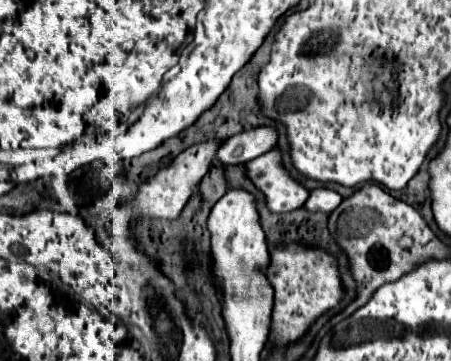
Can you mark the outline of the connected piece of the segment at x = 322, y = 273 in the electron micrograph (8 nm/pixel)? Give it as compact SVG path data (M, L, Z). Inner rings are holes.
M296 243L288 247L276 247L272 251L270 267L266 275L274 287L274 311L270 337L276 345L292 343L302 337L308 327L328 309L332 309L342 299L342 285L338 277L338 267L334 257L326 251L310 251Z

